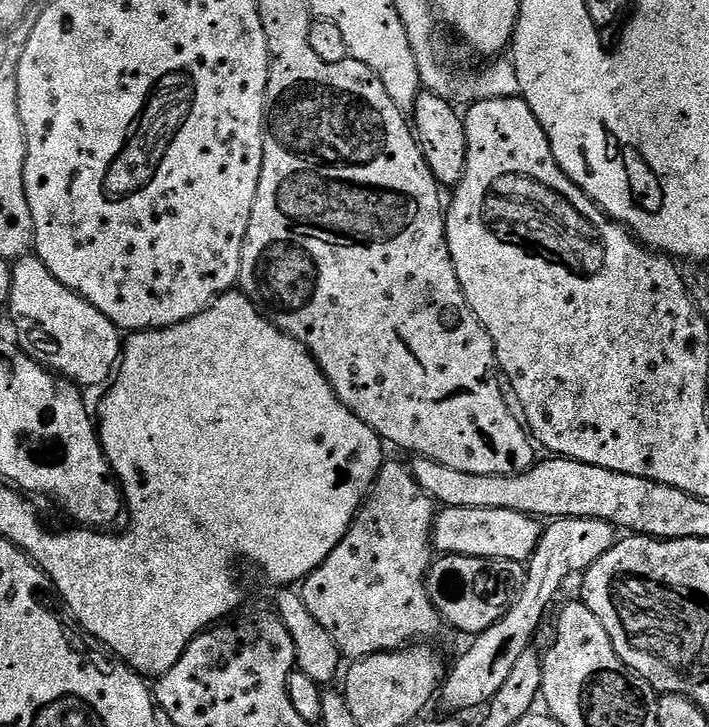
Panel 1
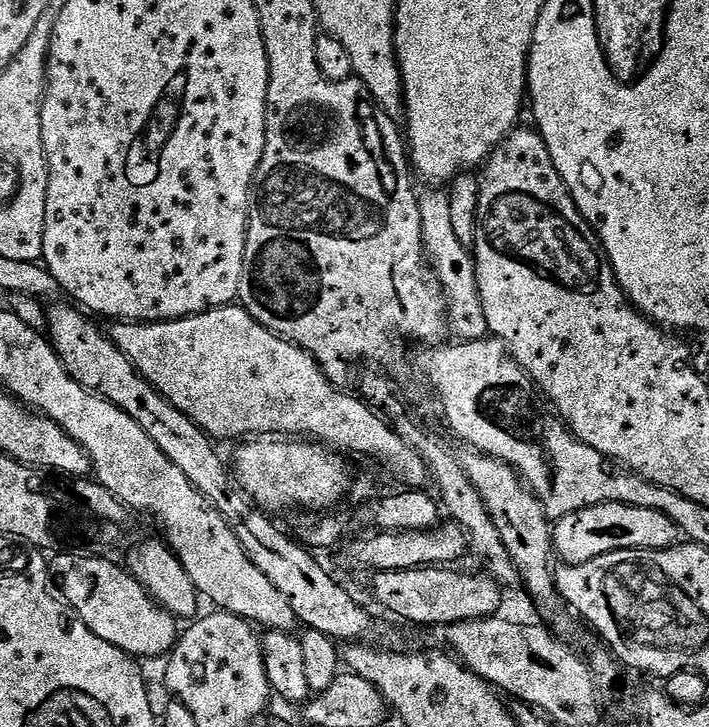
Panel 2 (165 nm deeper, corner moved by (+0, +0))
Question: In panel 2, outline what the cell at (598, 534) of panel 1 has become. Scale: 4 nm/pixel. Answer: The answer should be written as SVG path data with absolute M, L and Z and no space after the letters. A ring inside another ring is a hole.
M599 504L578 510L574 514L566 514L561 520L555 521L552 530L552 542L556 545L557 557L565 564L581 564L590 562L602 554L610 554L614 550L627 548L671 548L672 545L681 543L682 533L678 525L666 514L658 510L646 510L642 506L629 504Z

